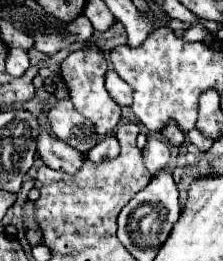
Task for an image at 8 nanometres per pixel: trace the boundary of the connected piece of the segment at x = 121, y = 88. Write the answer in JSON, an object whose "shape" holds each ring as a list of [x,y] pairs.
{"shape":[[[113,70],[107,72],[105,86],[107,86],[107,92],[111,94],[111,98],[119,106],[131,106],[131,102],[133,102],[133,90],[131,90],[131,86],[125,80],[121,80],[117,76],[117,72],[113,72]]]}

